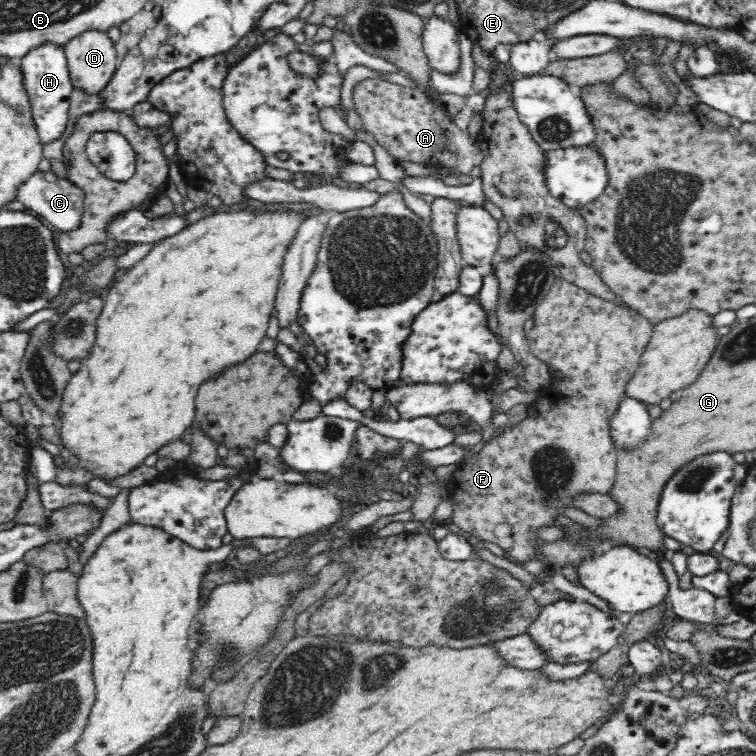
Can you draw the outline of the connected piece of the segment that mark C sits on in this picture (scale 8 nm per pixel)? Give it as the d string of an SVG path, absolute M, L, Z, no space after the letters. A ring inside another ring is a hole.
M39 169L34 172L26 182L23 182L16 191L18 202L22 202L26 209L32 210L34 214L38 214L40 218L44 218L48 224L56 226L60 231L74 231L81 223L84 191L69 181L65 175L56 175L50 169L47 172L41 172Z

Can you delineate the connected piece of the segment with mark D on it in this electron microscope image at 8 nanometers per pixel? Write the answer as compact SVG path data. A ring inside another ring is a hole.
M107 31L81 32L65 47L72 86L97 94L110 82L115 73L118 56Z

